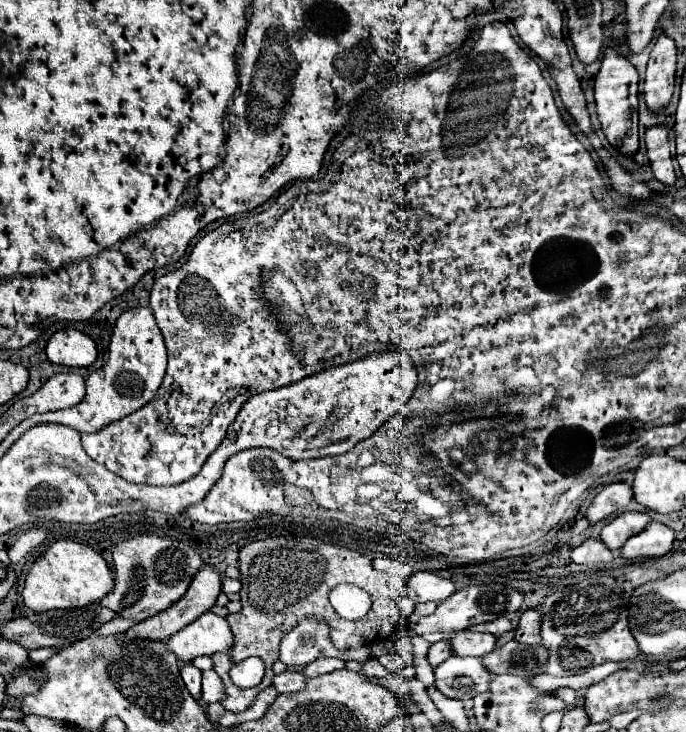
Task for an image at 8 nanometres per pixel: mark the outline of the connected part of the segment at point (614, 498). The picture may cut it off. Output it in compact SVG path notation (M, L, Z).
M613 483L607 485L587 507L587 521L593 525L597 521L603 521L615 513L621 513L629 503L633 501L631 487L627 483Z

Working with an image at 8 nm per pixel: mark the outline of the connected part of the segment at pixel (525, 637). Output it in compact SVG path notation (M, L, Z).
M537 609L523 611L519 619L519 627L515 631L515 641L521 641L525 645L539 645L541 643L541 619L543 613Z

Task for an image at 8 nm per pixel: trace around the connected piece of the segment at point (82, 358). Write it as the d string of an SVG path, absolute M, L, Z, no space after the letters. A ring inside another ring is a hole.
M77 329L57 331L45 347L47 359L65 367L89 367L97 359L97 347L91 337Z

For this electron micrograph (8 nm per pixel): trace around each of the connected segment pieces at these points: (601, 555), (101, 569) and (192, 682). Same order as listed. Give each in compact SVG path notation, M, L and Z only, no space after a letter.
M587 539L583 545L575 547L571 551L571 559L579 565L587 565L587 567L593 567L593 569L599 569L599 567L605 567L607 563L611 563L615 559L613 551L609 551L605 547L603 541L599 539Z
M55 541L47 553L35 561L31 567L25 589L23 601L33 611L51 611L51 609L77 609L91 605L105 597L105 593L113 591L113 575L105 563L105 559L93 551L85 543L77 541Z
M187 663L187 665L181 669L181 677L183 677L183 681L185 681L189 693L199 701L199 699L201 699L201 671L199 671L195 665Z

